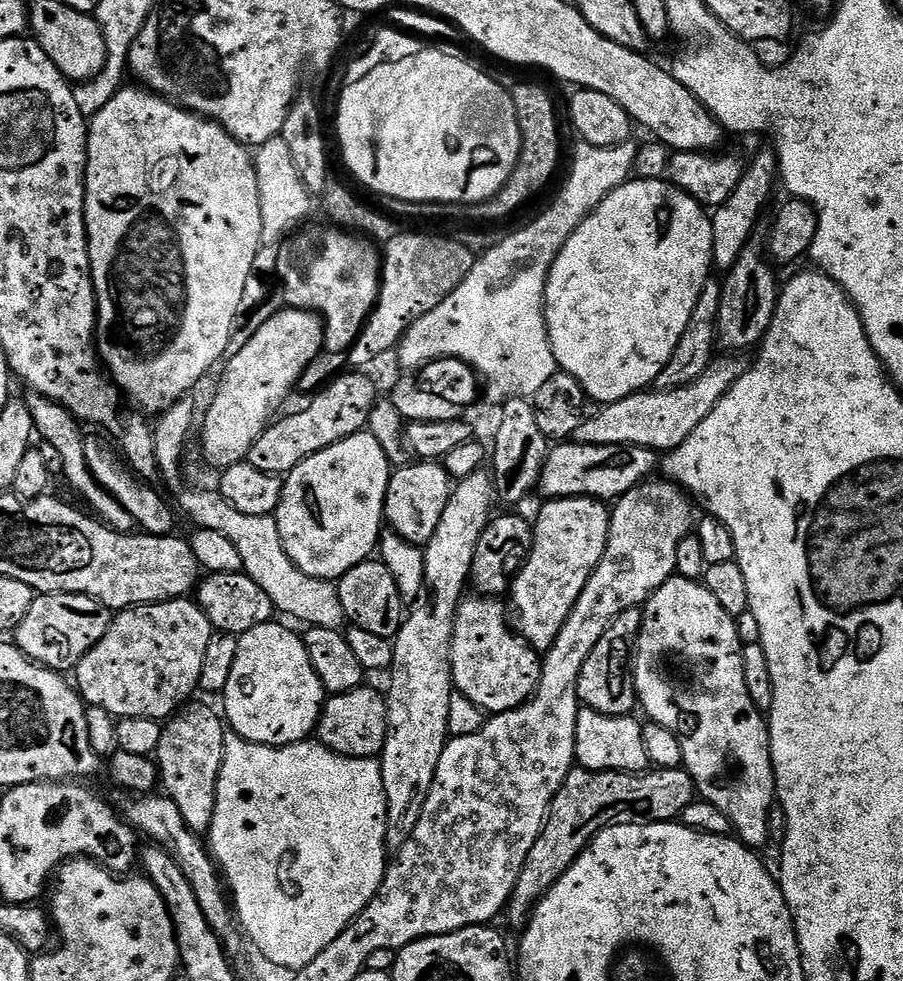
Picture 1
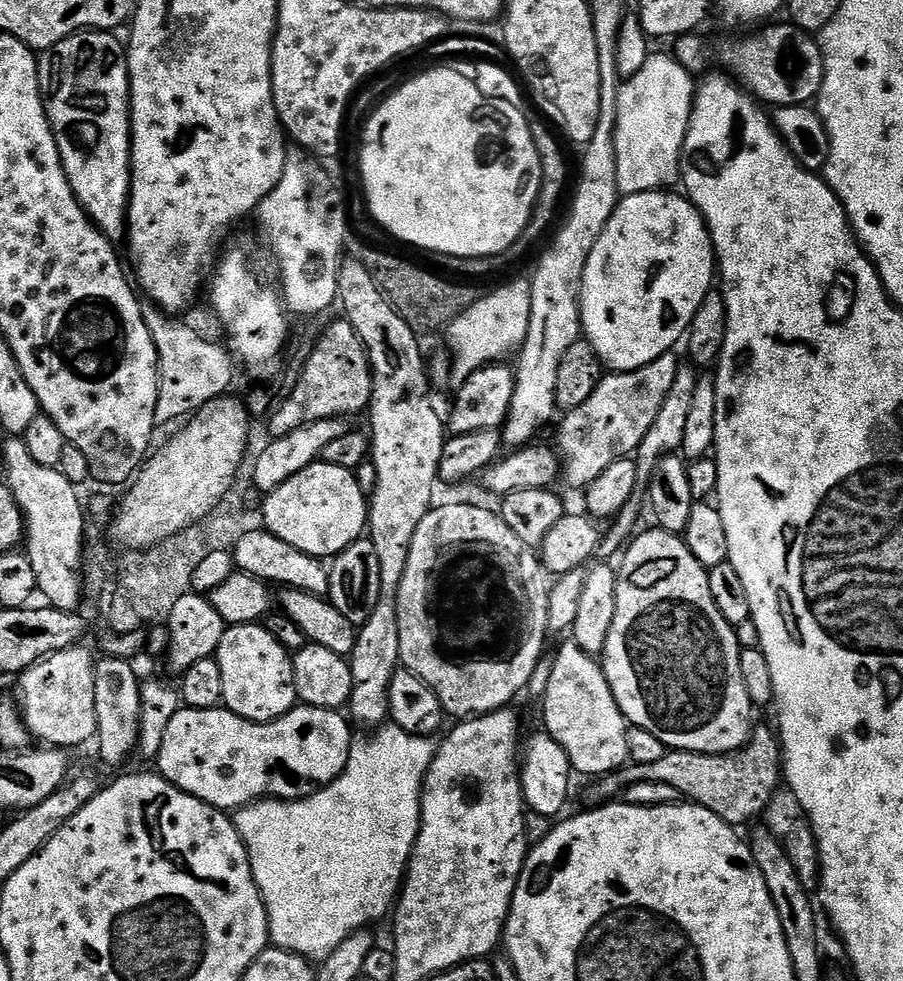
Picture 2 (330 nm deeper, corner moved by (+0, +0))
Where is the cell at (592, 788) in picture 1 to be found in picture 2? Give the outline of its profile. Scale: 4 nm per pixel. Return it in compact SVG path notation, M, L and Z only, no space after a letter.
M757 727L755 731L753 731L749 741L744 745L743 748L740 749L739 752L733 752L731 754L717 754L715 752L677 752L675 750L669 750L666 754L666 758L661 758L659 762L650 762L650 766L642 766L641 764L629 763L627 766L609 774L606 776L599 777L595 781L596 784L592 789L588 792L588 800L589 805L592 806L603 806L609 802L615 801L617 797L623 793L624 789L628 787L629 784L641 784L642 782L658 782L662 786L674 786L674 790L678 790L678 794L685 801L697 804L698 806L702 806L706 810L710 810L714 814L718 814L718 818L722 818L722 822L726 822L727 824L733 826L741 826L740 824L748 824L751 820L756 820L760 815L763 814L764 811L768 808L768 803L772 800L772 795L776 792L776 787L781 787L782 784L782 749L780 747L780 741L778 739L777 733L775 731L772 732L768 728L760 728Z

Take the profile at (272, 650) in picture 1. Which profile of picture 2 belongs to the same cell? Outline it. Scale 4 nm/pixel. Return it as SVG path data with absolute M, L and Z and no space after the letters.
M263 623L225 627L214 659L222 670L222 704L229 712L265 724L297 707L292 656Z

